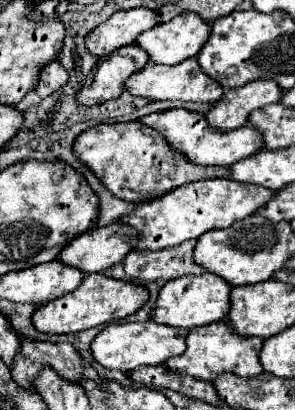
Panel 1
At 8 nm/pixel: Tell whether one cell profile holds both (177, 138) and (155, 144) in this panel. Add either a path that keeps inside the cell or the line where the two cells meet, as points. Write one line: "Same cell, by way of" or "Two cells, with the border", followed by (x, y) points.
Two cells, with the border (139, 120), (142, 124), (157, 130), (167, 139), (168, 144), (176, 152), (183, 154), (189, 161), (192, 161), (192, 164), (230, 167)

